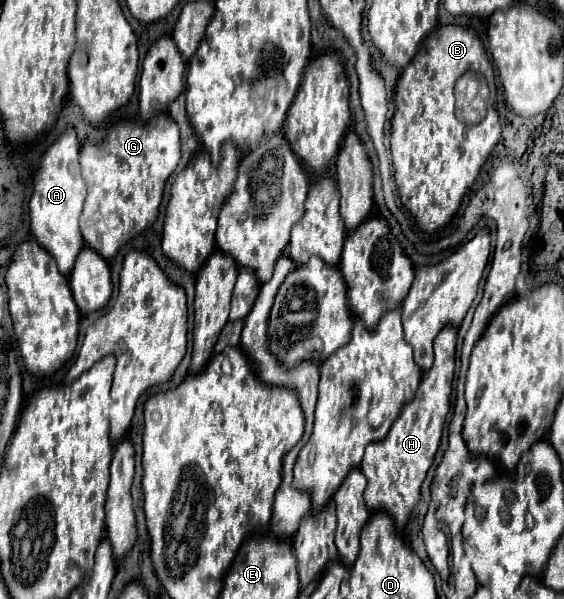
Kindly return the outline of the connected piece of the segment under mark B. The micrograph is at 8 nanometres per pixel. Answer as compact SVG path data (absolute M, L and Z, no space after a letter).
M439 26L425 38L423 46L419 48L411 64L403 70L395 86L397 110L391 120L391 140L389 140L391 144L389 150L393 160L393 178L399 190L401 204L411 212L419 230L423 232L437 232L453 218L453 214L459 210L463 202L463 196L469 192L471 184L477 180L483 164L487 162L489 154L493 152L493 148L501 138L499 114L491 102L485 118L479 124L465 124L455 116L455 82L469 70L483 74L489 80L491 90L495 92L493 66L477 34L463 26Z

